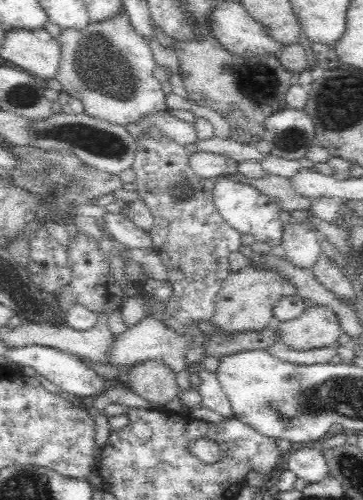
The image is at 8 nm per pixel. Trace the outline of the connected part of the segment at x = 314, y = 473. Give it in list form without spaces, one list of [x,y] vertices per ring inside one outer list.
[[[308,445],[298,446],[289,456],[288,469],[296,478],[307,483],[323,481],[323,478],[329,475],[324,455],[309,448]]]

